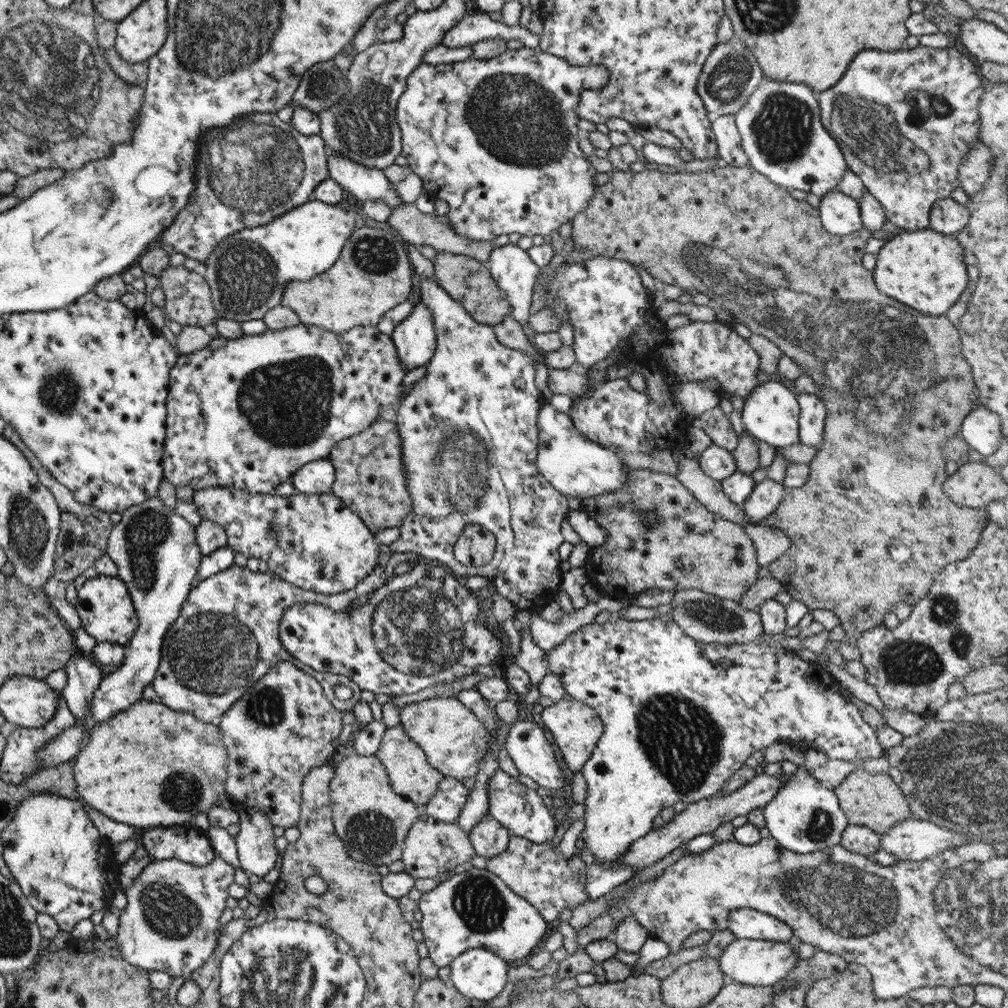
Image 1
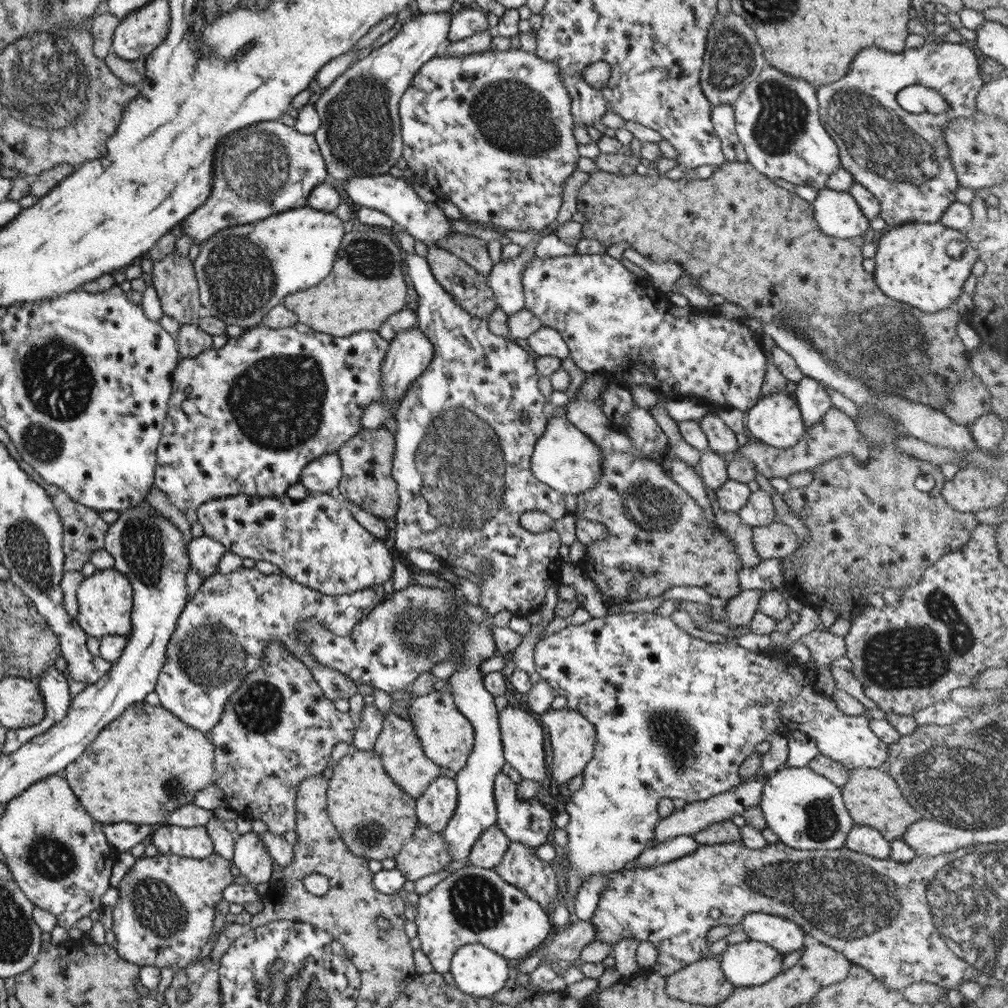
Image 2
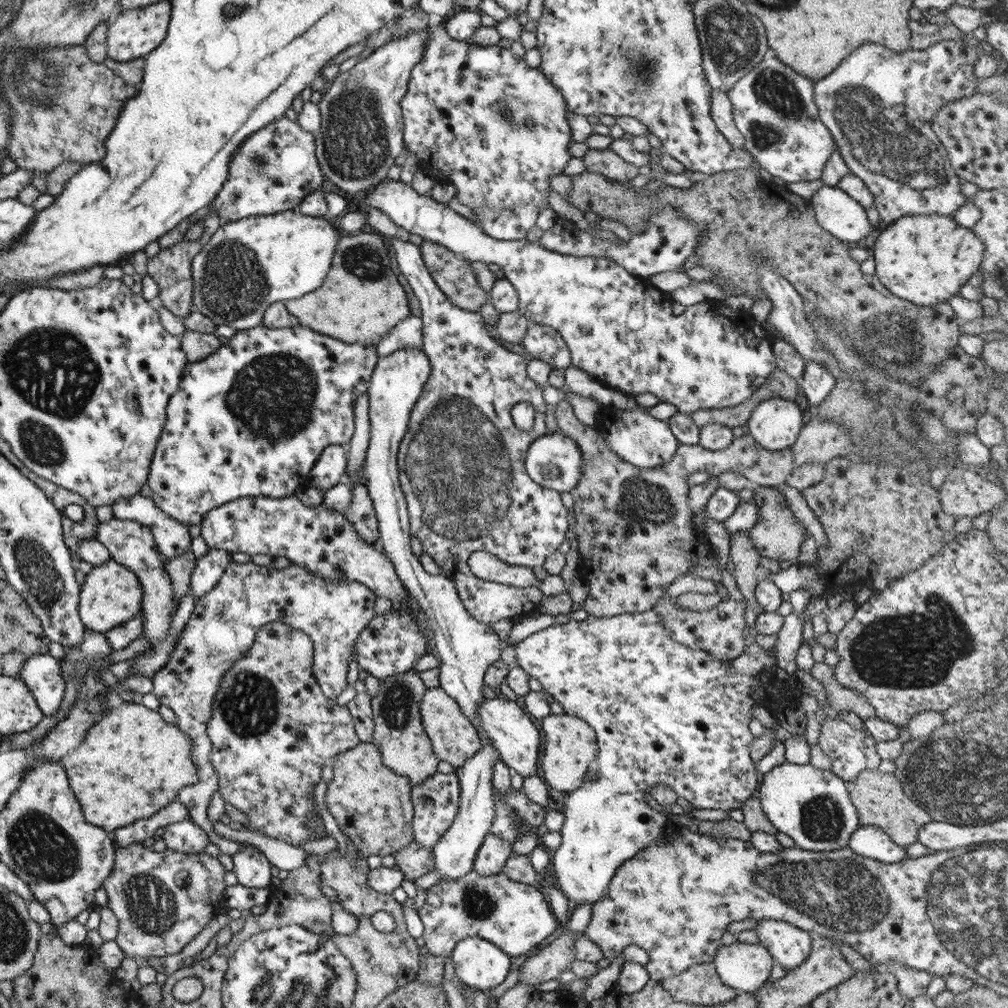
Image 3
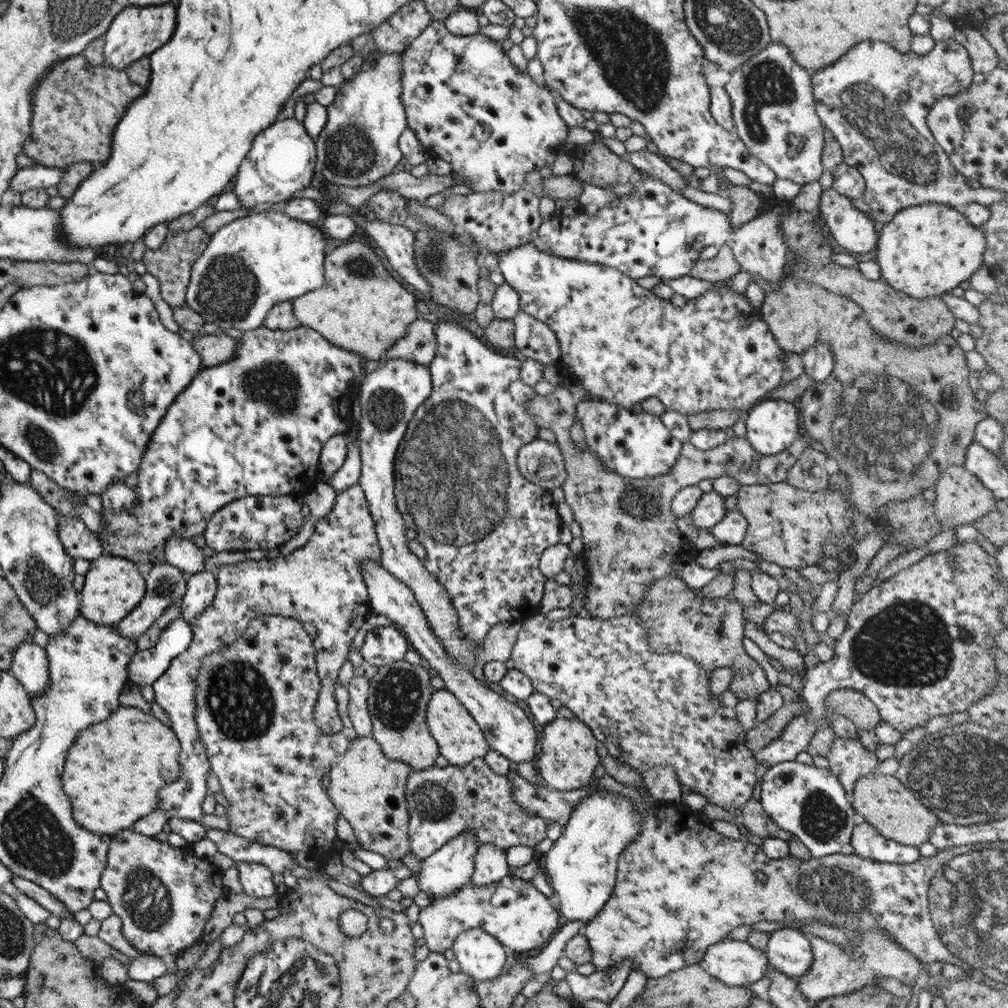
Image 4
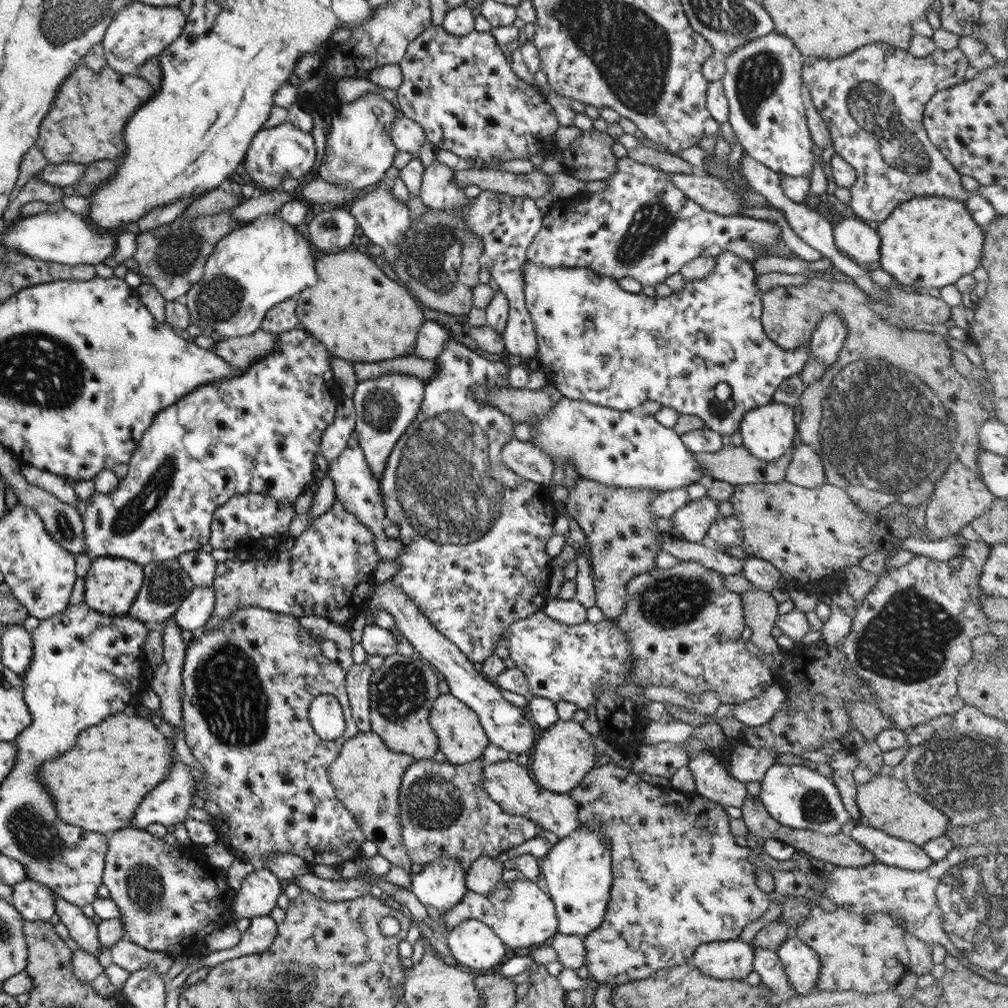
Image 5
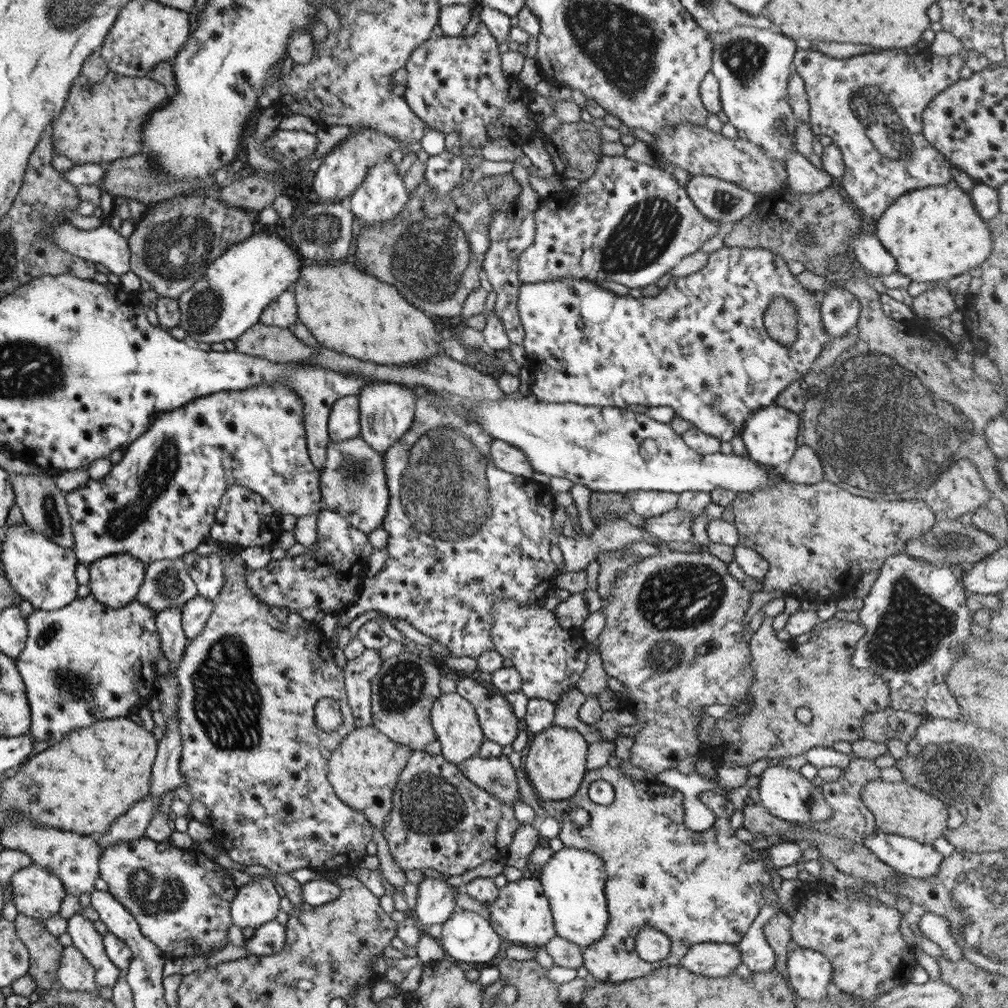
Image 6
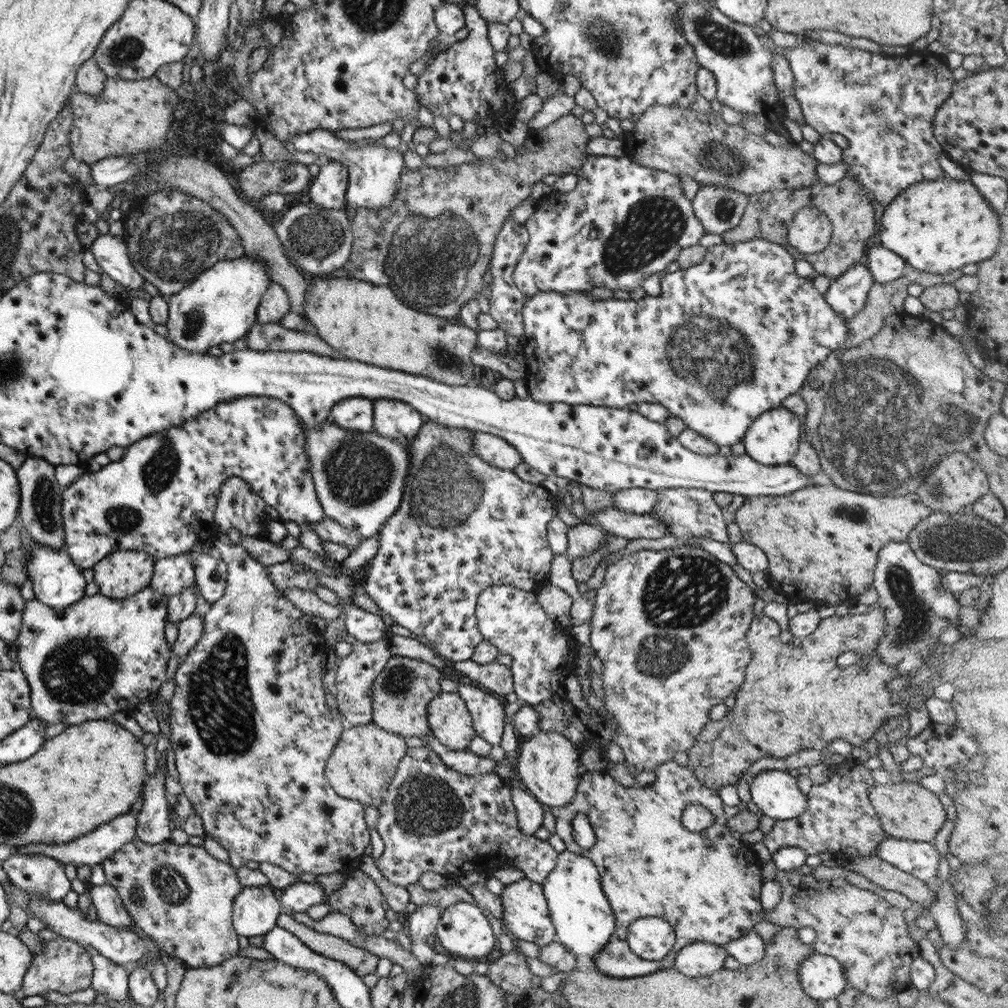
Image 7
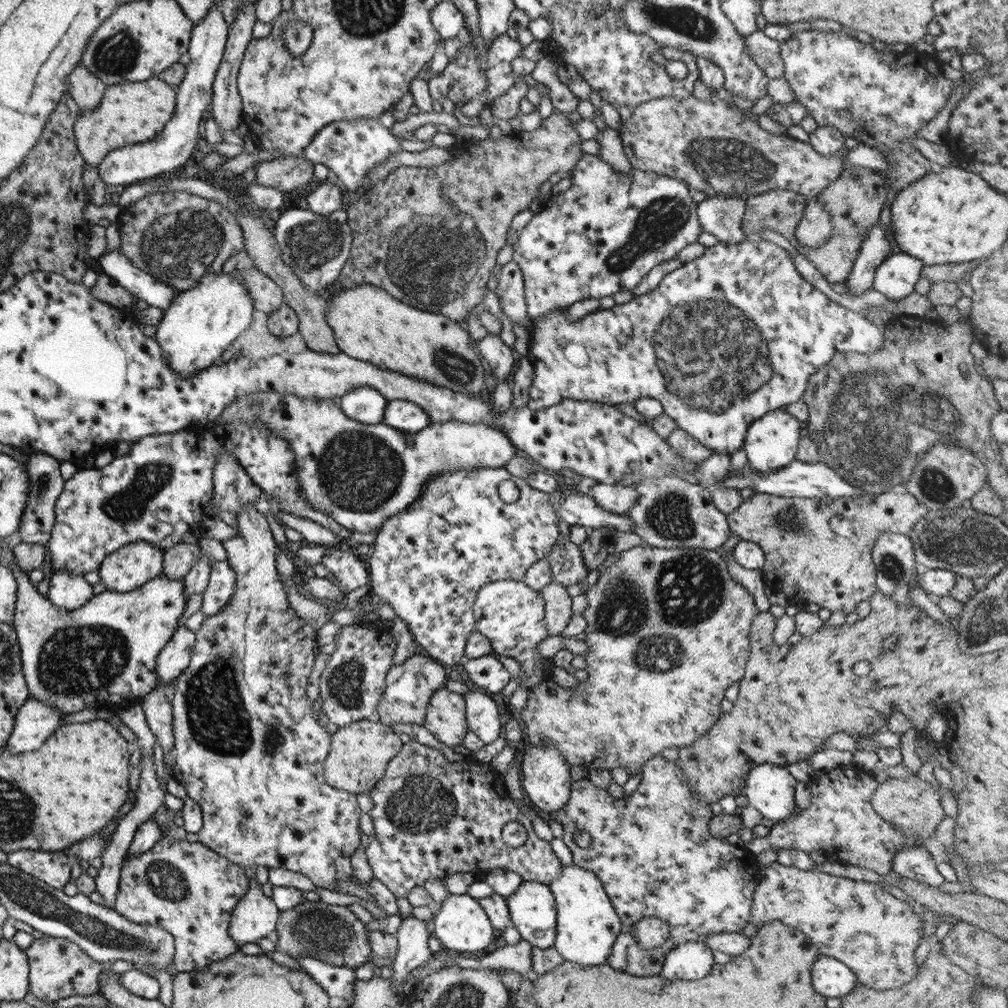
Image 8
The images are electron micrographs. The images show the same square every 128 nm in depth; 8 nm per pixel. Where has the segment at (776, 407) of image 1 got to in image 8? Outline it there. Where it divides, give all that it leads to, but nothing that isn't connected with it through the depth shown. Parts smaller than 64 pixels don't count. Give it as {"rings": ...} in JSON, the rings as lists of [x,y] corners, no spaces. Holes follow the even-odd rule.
{"rings":[[[781,408],[771,413],[763,414],[762,418],[755,420],[748,428],[743,441],[742,450],[747,455],[747,464],[757,473],[771,473],[781,470],[792,462],[798,448],[799,424],[793,416]]]}

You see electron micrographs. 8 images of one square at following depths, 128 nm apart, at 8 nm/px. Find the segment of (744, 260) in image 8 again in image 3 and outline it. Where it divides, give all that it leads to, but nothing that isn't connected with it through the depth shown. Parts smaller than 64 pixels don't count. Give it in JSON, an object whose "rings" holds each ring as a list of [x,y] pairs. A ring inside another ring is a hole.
{"rings":[[[383,179],[381,183],[371,187],[369,192],[362,196],[362,202],[365,206],[371,206],[371,208],[377,208],[379,212],[383,212],[385,216],[394,222],[397,226],[407,230],[411,234],[417,234],[422,239],[429,239],[435,244],[439,244],[448,248],[451,252],[454,252],[460,258],[467,261],[477,261],[487,264],[497,264],[501,270],[503,270],[503,277],[505,277],[516,290],[518,296],[518,311],[522,314],[528,322],[548,326],[553,330],[556,330],[563,342],[566,344],[568,351],[570,352],[570,365],[582,370],[592,376],[595,381],[599,382],[605,387],[609,387],[611,390],[618,391],[623,395],[632,394],[653,394],[657,396],[660,402],[671,404],[675,407],[675,410],[679,413],[690,414],[697,410],[705,409],[716,409],[725,408],[739,405],[750,398],[759,388],[766,382],[766,378],[770,377],[771,373],[778,374],[776,369],[776,362],[774,354],[771,350],[771,343],[775,339],[769,332],[767,332],[762,325],[757,323],[751,318],[750,313],[741,312],[739,310],[731,309],[724,305],[720,300],[703,300],[697,304],[692,304],[686,307],[685,311],[679,315],[673,315],[671,313],[671,300],[668,294],[656,289],[646,278],[638,278],[631,276],[622,266],[615,264],[610,258],[605,257],[576,257],[563,254],[557,254],[548,250],[545,250],[538,243],[531,243],[525,239],[521,240],[495,240],[490,236],[487,236],[475,223],[465,219],[463,216],[455,213],[455,211],[449,209],[447,205],[438,203],[431,197],[425,195],[419,195],[407,184],[398,182],[392,179]]]}

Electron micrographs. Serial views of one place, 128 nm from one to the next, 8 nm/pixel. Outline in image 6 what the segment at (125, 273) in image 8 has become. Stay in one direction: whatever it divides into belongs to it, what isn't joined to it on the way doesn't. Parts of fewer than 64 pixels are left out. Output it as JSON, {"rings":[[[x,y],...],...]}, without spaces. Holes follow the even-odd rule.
{"rings":[[[61,223],[50,228],[50,240],[59,250],[101,264],[110,273],[119,276],[130,270],[130,250],[126,238],[110,226],[100,225],[89,230],[80,230],[71,223]]]}

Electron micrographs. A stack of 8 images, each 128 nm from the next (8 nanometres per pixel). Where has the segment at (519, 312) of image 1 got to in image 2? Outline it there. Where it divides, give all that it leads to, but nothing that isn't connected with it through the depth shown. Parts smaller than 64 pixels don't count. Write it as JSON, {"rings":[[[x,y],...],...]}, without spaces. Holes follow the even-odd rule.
{"rings":[[[534,239],[521,248],[520,253],[509,260],[499,259],[492,264],[486,276],[487,284],[497,303],[497,308],[506,315],[515,314],[524,308],[522,274],[524,266],[534,256]]]}

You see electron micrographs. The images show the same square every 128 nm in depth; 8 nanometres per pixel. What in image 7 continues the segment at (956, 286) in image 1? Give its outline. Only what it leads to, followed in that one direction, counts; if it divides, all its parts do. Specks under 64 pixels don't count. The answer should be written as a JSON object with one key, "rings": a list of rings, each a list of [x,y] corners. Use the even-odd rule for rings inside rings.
{"rings":[[[944,175],[908,186],[886,205],[879,219],[879,232],[873,240],[887,250],[892,250],[903,258],[907,266],[919,272],[947,274],[951,270],[963,268],[965,264],[980,263],[995,252],[1000,235],[998,216],[970,181],[957,181]]]}

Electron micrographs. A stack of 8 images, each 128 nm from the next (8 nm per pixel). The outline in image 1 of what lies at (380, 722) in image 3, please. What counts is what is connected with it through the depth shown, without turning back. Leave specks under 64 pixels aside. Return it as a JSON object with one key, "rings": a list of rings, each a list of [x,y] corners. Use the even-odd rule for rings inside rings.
{"rings":[[[400,723],[384,731],[379,748],[374,756],[384,766],[391,790],[416,806],[429,802],[437,790],[439,781],[444,777],[427,762],[424,752],[405,734]]]}

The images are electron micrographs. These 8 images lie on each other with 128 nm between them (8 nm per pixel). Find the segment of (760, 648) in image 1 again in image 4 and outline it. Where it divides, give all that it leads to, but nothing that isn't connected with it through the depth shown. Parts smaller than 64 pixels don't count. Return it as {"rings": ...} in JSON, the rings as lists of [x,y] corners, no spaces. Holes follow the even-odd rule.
{"rings":[[[537,613],[531,618],[520,622],[520,629],[517,631],[515,642],[513,643],[510,659],[515,664],[514,668],[521,671],[530,680],[535,692],[544,694],[547,698],[556,698],[567,710],[573,712],[573,716],[578,721],[584,722],[593,733],[593,736],[605,746],[607,754],[613,760],[620,762],[622,765],[627,764],[629,768],[635,771],[643,768],[651,768],[652,766],[672,766],[675,771],[676,779],[683,786],[687,786],[689,792],[704,796],[708,802],[720,806],[723,809],[729,808],[734,810],[740,808],[751,799],[751,790],[755,786],[755,766],[756,760],[752,757],[751,751],[744,745],[746,734],[735,712],[735,705],[738,698],[731,693],[729,689],[721,692],[720,696],[710,697],[709,683],[705,676],[705,669],[702,669],[695,661],[687,658],[685,655],[676,652],[657,652],[653,650],[647,642],[646,632],[643,623],[635,616],[635,614],[621,615],[608,619],[596,619],[593,617],[581,618],[577,614],[570,615],[566,618],[549,621],[544,613]],[[835,737],[824,757],[828,760],[827,769],[835,775],[849,798],[855,781],[878,766],[875,752],[865,750],[858,737]],[[606,790],[602,793],[589,793],[574,806],[561,830],[561,835],[552,842],[552,847],[545,852],[545,858],[543,858],[542,872],[551,884],[552,901],[558,914],[561,914],[565,920],[580,920],[587,924],[599,914],[612,894],[617,859],[642,829],[640,824],[642,824],[642,818],[638,816],[638,810],[629,799],[617,793],[606,793]]]}

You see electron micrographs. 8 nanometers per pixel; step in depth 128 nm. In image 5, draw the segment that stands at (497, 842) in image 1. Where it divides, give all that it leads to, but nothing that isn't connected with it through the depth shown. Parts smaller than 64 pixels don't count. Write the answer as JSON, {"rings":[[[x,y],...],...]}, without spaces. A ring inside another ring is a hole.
{"rings":[[[483,855],[471,862],[465,876],[465,890],[488,894],[501,881],[502,865],[495,857]]]}

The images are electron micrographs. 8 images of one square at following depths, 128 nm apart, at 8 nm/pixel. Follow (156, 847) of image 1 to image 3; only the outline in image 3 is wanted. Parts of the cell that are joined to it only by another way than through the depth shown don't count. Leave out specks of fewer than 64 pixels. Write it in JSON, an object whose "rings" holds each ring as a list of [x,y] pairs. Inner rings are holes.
{"rings":[[[189,818],[161,828],[161,839],[166,848],[185,854],[203,853],[203,848],[209,843],[207,833]]]}

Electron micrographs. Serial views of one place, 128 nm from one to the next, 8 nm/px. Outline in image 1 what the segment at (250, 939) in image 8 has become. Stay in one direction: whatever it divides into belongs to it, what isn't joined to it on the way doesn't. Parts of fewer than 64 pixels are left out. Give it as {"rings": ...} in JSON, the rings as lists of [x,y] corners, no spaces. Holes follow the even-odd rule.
{"rings":[[[247,809],[238,812],[239,831],[234,836],[239,868],[248,875],[263,878],[272,868],[278,866],[279,852],[275,848],[272,824],[259,809]]]}

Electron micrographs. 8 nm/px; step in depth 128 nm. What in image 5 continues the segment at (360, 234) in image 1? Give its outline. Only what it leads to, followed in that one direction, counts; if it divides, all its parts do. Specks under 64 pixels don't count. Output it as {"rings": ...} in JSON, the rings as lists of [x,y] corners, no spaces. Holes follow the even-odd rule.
{"rings":[[[352,247],[335,254],[318,254],[314,267],[317,282],[296,295],[299,327],[346,361],[371,363],[407,356],[424,319],[404,285],[383,276],[371,254]]]}

